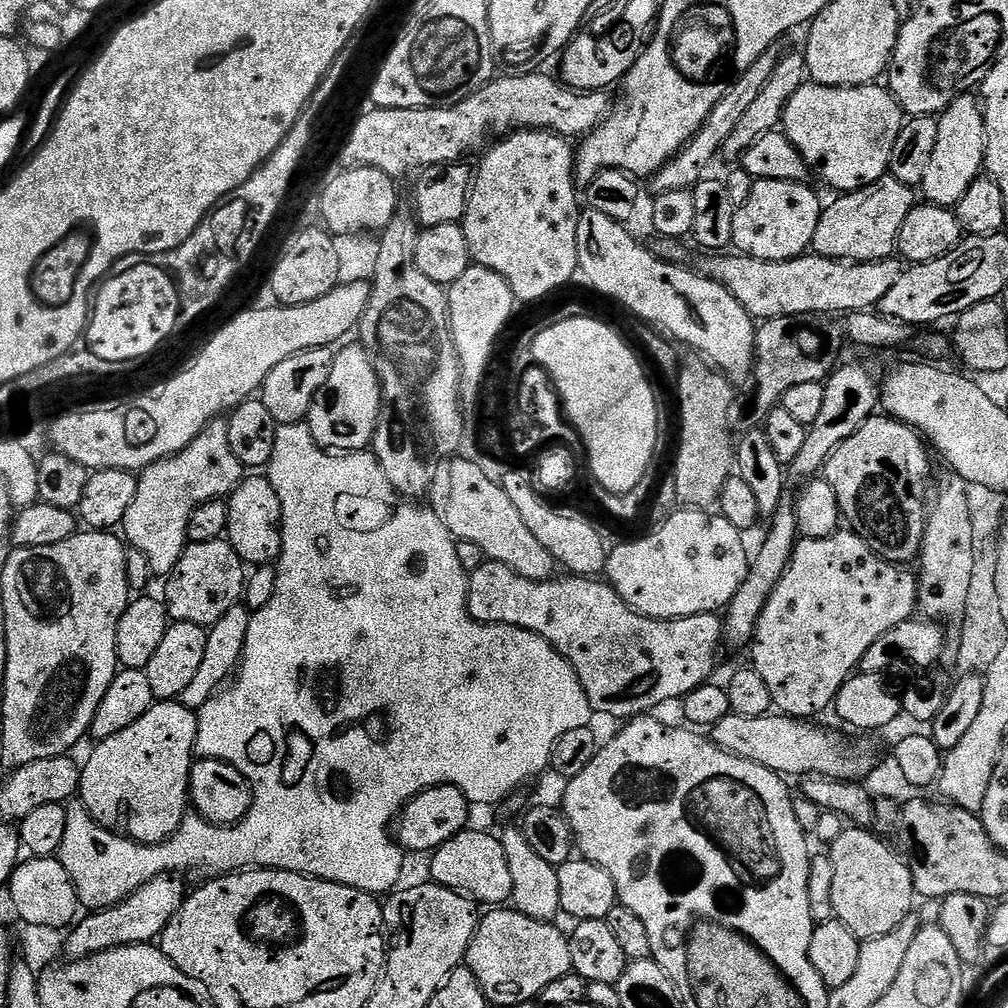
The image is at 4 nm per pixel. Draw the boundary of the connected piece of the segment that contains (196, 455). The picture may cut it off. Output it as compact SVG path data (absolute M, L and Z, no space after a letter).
M227 419L211 420L200 431L198 438L190 442L190 446L154 462L139 473L134 502L130 502L130 510L126 510L122 525L123 539L146 554L153 577L167 578L174 566L178 566L178 558L182 558L189 545L190 514L194 514L202 502L231 496L245 475L244 464L238 462L238 458L234 458L234 450L230 450Z

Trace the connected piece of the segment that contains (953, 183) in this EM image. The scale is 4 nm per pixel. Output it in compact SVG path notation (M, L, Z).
M962 94L947 110L940 113L936 125L938 142L934 142L934 154L930 154L930 166L926 166L926 178L922 185L923 199L929 204L939 204L941 208L952 208L960 201L962 194L970 190L984 168L984 114L981 101L975 95Z

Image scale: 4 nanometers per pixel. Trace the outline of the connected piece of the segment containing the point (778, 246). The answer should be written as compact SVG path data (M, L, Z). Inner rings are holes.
M757 180L750 190L750 198L742 202L734 214L734 234L731 247L741 256L766 262L796 260L811 249L814 230L822 211L822 203L804 182Z

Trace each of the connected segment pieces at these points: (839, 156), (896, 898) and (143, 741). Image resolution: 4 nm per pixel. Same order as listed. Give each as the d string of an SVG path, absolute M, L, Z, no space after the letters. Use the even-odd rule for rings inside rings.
M806 82L788 100L782 121L782 131L798 154L808 163L809 169L816 172L837 193L856 192L859 188L878 182L888 172L890 154L894 150L894 142L898 142L898 134L902 130L906 113L887 87L879 83L863 84L853 88L831 88Z
M860 826L845 827L844 833L830 846L834 866L835 919L841 920L861 941L890 934L890 930L894 930L894 926L898 926L898 922L902 922L913 911L912 875L903 859L891 847L889 848L878 837L871 836L868 830Z
M162 700L156 703L153 703L151 708L146 710L146 714L142 714L142 718L138 718L138 722L134 722L130 726L126 726L126 730L122 730L118 734L114 734L110 738L106 738L105 740L99 741L95 745L96 749L93 750L92 753L88 756L88 761L83 761L81 770L80 770L80 791L78 793L79 803L83 804L84 809L90 813L102 825L104 828L110 828L113 832L119 832L121 836L127 836L129 840L137 840L139 844L160 844L164 840L169 840L173 834L178 830L178 826L184 821L184 817L189 815L190 812L190 797L189 797L189 784L191 782L191 768L194 763L194 757L196 756L196 735L198 734L198 722L196 721L197 713L195 711L192 712L187 708L186 705L180 704L184 702L177 702L176 700Z

